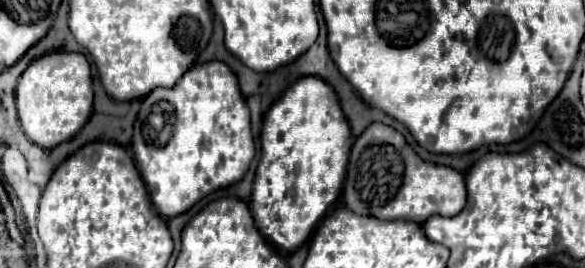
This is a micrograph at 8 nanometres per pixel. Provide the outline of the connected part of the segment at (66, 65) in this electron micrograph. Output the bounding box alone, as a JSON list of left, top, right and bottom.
[16,51,92,149]

